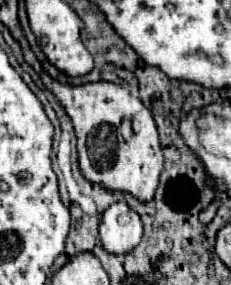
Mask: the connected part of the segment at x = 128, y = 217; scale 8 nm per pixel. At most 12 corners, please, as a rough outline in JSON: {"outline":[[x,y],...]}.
{"outline":[[125,201],[99,223],[103,249],[129,253],[143,235],[141,219]]}

